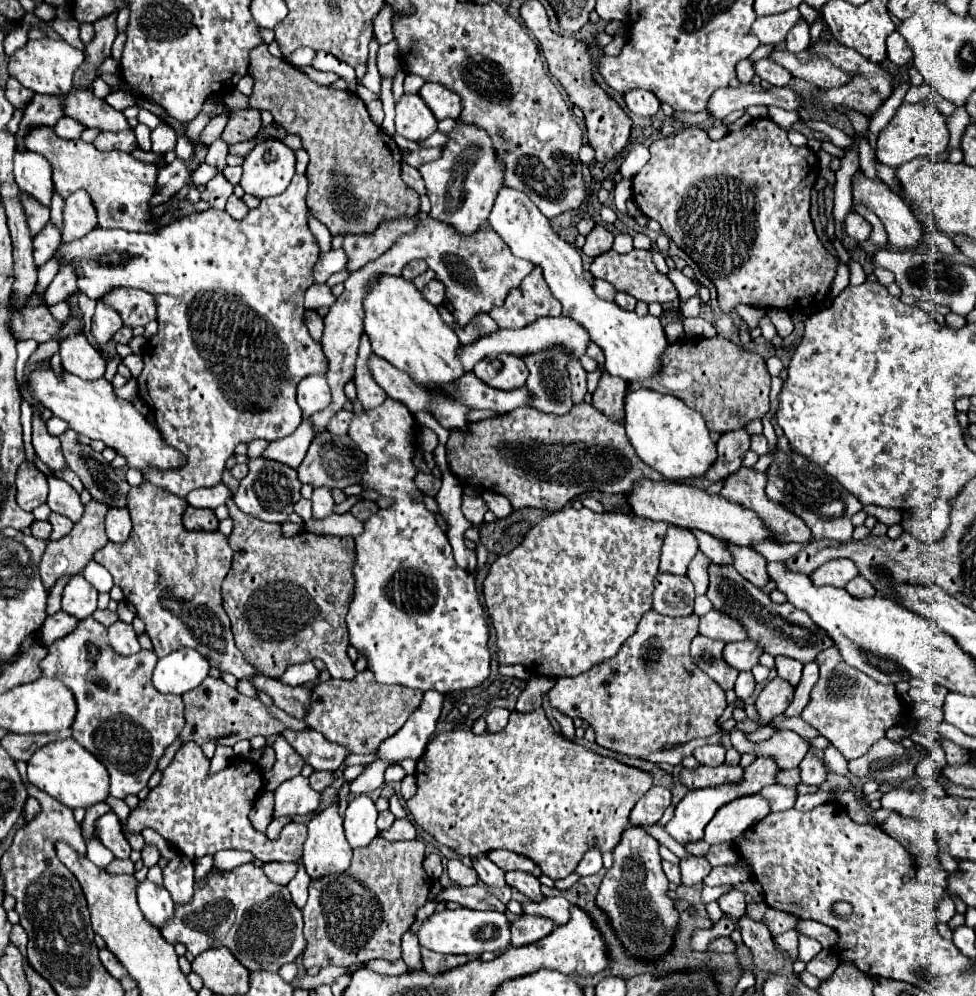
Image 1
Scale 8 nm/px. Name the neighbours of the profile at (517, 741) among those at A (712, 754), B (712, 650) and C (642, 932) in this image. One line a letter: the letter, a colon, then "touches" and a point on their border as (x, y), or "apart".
A: apart
B: apart
C: touches (619, 840)

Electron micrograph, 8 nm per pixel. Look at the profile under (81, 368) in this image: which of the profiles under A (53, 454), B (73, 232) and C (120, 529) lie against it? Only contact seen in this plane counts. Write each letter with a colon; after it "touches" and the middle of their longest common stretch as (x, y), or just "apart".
A: apart
B: apart
C: apart

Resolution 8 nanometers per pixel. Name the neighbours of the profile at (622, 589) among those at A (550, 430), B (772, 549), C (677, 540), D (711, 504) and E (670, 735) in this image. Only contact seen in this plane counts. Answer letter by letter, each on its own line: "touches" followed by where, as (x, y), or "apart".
A: touches (561, 508)
B: apart
C: touches (660, 548)
D: touches (649, 518)
E: touches (609, 658)

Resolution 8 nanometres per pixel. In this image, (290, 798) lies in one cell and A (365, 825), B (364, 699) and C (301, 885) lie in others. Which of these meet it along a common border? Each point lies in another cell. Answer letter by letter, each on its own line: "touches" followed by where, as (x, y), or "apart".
A: apart
B: apart
C: apart

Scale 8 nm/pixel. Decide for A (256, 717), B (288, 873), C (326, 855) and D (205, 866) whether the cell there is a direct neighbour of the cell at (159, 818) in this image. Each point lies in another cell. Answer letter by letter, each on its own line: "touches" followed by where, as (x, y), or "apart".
A: touches (192, 741)
B: touches (278, 861)
C: touches (304, 840)
D: touches (202, 857)

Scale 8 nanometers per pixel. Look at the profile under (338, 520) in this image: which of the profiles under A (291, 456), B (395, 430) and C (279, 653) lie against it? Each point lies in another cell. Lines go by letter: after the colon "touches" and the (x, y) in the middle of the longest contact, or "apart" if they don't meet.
A: apart
B: touches (361, 532)
C: touches (328, 534)

